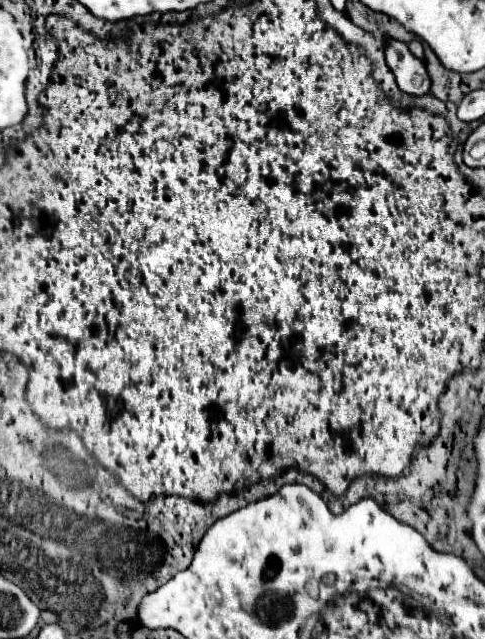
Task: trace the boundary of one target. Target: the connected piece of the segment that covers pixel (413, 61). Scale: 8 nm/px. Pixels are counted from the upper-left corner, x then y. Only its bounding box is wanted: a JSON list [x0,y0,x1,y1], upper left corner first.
[385,36,431,96]

